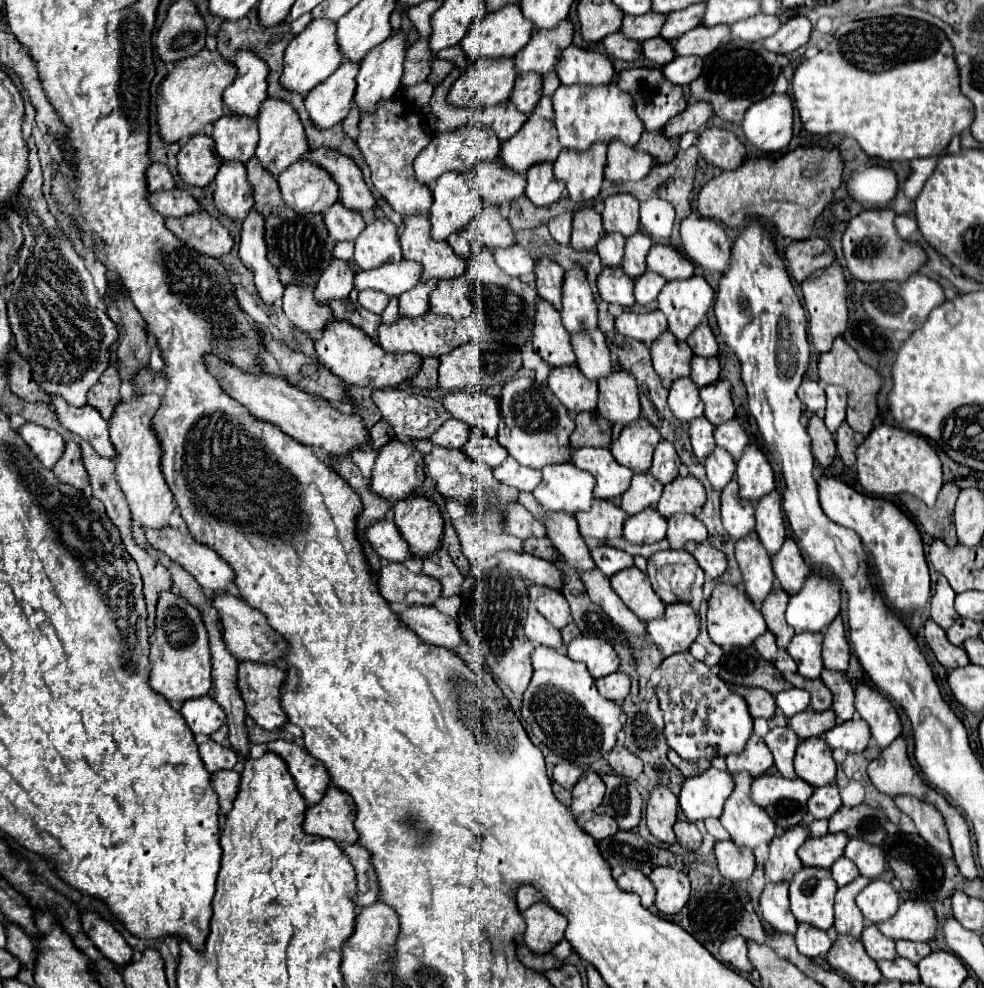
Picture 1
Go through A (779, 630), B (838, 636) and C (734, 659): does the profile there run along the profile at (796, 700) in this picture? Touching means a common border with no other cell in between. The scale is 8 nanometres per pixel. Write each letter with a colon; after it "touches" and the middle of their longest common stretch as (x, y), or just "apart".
A: apart
B: apart
C: touches (783, 690)

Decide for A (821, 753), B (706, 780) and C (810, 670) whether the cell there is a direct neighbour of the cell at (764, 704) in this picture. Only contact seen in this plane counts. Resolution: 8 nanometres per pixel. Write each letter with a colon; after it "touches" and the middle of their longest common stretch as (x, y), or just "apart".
A: apart
B: apart
C: apart

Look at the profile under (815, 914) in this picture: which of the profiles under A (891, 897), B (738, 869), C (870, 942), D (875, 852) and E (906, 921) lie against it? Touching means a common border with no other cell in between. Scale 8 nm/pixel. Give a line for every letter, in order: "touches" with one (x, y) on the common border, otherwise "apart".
A: apart
B: apart
C: apart
D: apart
E: apart

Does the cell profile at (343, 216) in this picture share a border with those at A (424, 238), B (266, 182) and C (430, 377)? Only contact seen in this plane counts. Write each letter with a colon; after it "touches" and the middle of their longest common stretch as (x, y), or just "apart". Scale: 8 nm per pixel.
A: apart
B: touches (327, 229)
C: apart

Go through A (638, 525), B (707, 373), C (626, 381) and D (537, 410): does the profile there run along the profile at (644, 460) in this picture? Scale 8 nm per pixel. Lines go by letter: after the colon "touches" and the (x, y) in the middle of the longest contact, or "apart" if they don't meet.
A: apart
B: apart
C: touches (632, 422)
D: apart

